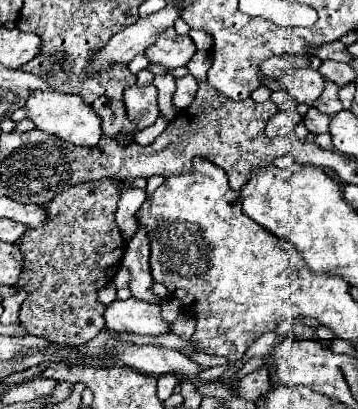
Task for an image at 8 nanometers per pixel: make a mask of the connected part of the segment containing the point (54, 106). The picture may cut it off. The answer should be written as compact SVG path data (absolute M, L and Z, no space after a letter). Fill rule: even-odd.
M32 90L24 108L26 108L26 118L30 118L38 130L54 134L76 146L96 146L102 136L102 128L100 128L102 120L98 118L98 114L94 114L92 106L88 106L80 96Z

